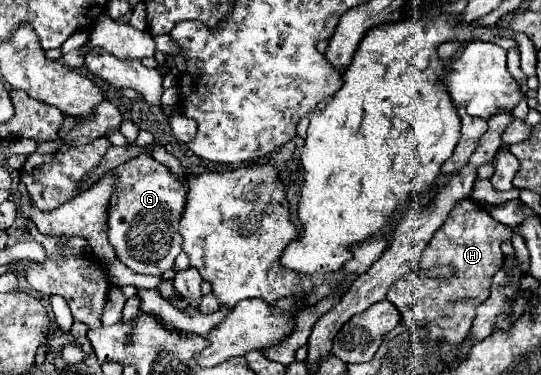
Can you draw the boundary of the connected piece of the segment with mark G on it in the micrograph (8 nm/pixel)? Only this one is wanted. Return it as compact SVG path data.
M141 154L105 176L115 178L111 204L107 208L107 238L115 248L117 258L137 274L161 276L169 270L183 250L179 222L185 212L187 190L173 172L151 156Z

